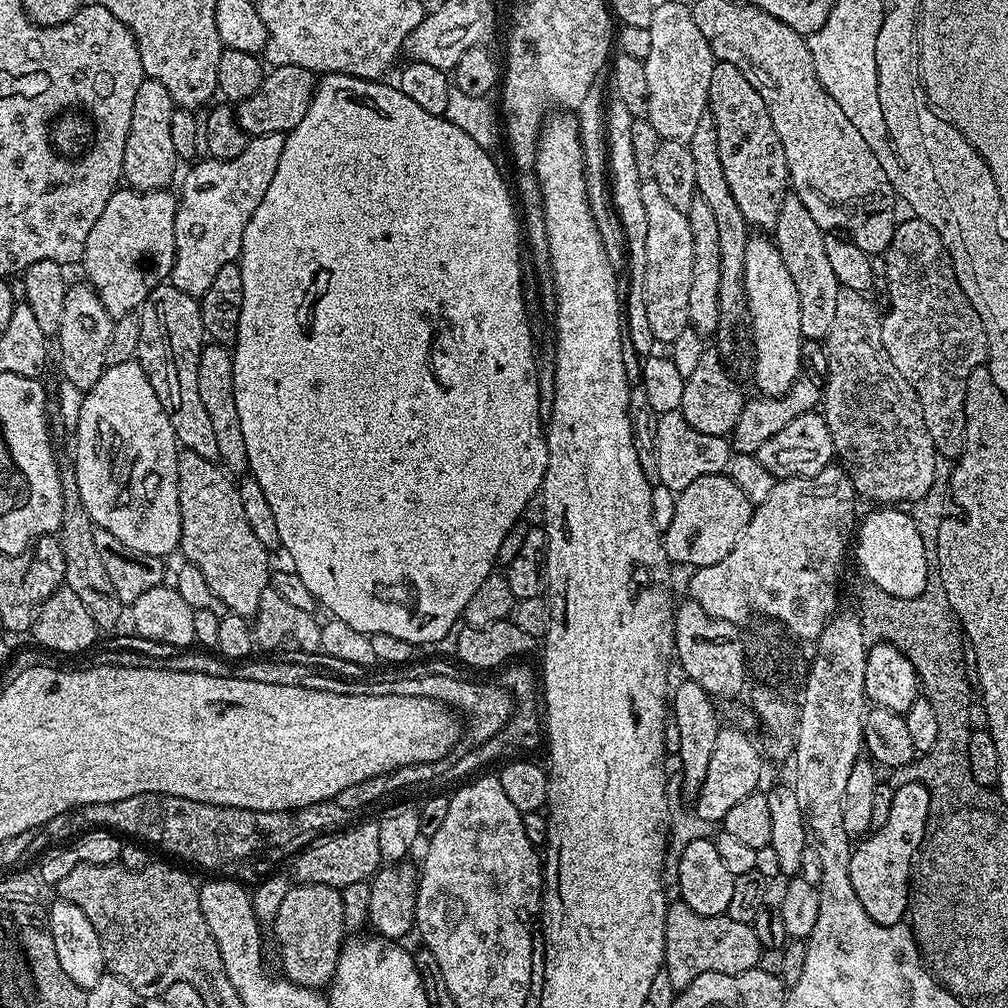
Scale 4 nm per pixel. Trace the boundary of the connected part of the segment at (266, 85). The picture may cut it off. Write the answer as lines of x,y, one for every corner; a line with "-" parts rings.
275,65
265,75
262,86
250,98
239,101
235,105
236,121
247,132
249,137
265,136
275,132
285,134
292,132
302,118
306,118
306,110
310,110
312,96
316,92
317,73
302,66

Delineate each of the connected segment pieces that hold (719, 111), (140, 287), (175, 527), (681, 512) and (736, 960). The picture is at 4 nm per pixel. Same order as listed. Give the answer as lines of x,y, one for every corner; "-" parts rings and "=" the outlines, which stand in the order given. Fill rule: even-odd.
716,60
710,74
708,111
712,113
718,130
718,154
722,158
722,170
742,218
756,230
775,229
778,210
790,194
786,150
774,130
770,110
762,102
762,94
750,86
750,78
734,66
734,62
=
127,186
113,192
110,202
106,202
106,210
98,214
98,222
90,229
86,238
86,250
82,267
87,283
98,294
102,306
113,316
124,316
127,312
136,312
145,298
151,294
158,284
165,283
171,277
172,263
176,260
176,205
178,203
171,191
138,192
=
139,360
108,365
102,378
98,378
98,382
94,382
94,386
84,392
82,414
78,414
74,436
78,492
93,524
114,534
118,542
130,546
130,550
138,554
168,558
172,551
175,553
179,549
182,534
178,506
178,441
174,426
170,426
170,418
162,402
158,402
158,394
=
727,474
703,476
690,482
690,486
677,495
674,519
662,532
669,561
689,564
692,570
722,562
722,558
730,554
742,530
746,530
753,507
751,498
=
682,902
669,903
664,923
664,968
673,989
690,986
698,974
721,972
738,974
761,963
762,949
755,930
750,924
734,922
728,915
707,916
694,914
690,906

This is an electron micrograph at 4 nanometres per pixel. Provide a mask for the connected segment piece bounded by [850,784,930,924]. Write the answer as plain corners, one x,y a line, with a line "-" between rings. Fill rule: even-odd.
905,785
895,789
890,802
890,815
880,828
865,835
852,849
850,886
862,902
862,910
879,924
899,924
905,919
909,902
909,880
912,859
926,830
926,814
930,810
924,788

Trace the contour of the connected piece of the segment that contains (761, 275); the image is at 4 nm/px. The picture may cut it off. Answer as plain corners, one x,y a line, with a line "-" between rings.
756,234
746,246
744,262
744,293
748,303
748,322
752,329
752,351
756,384
765,396
785,396
796,377
801,375
802,337
800,335
800,311
798,289
786,262
778,250
775,239

